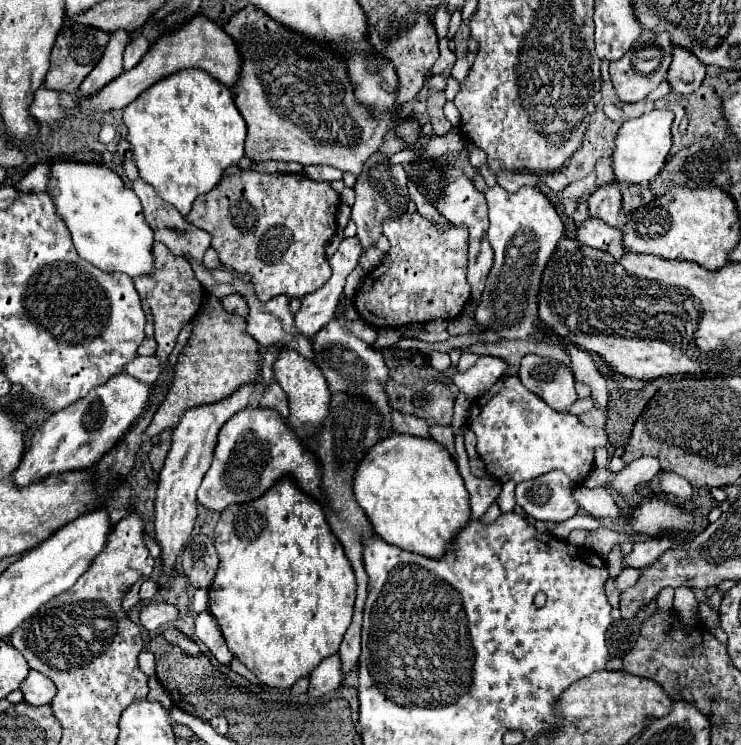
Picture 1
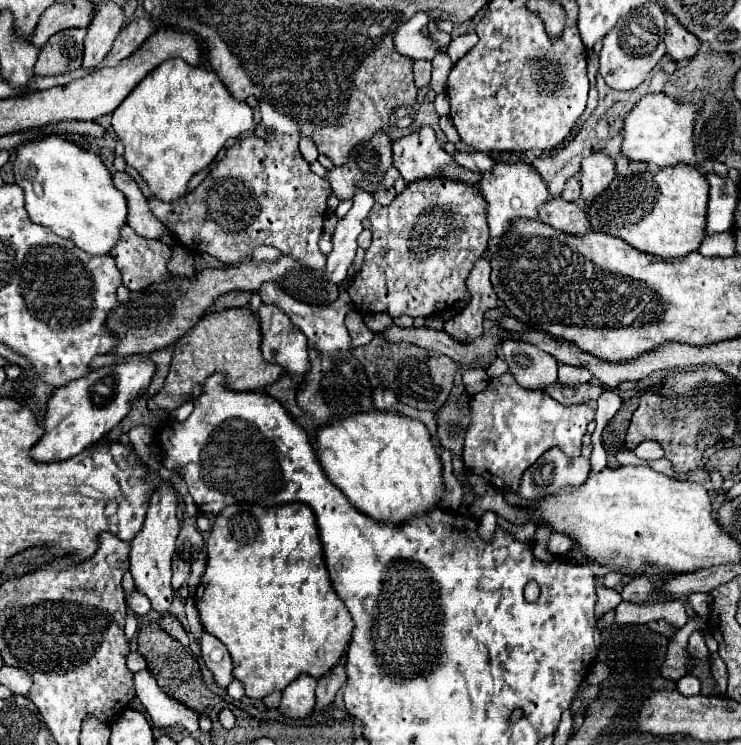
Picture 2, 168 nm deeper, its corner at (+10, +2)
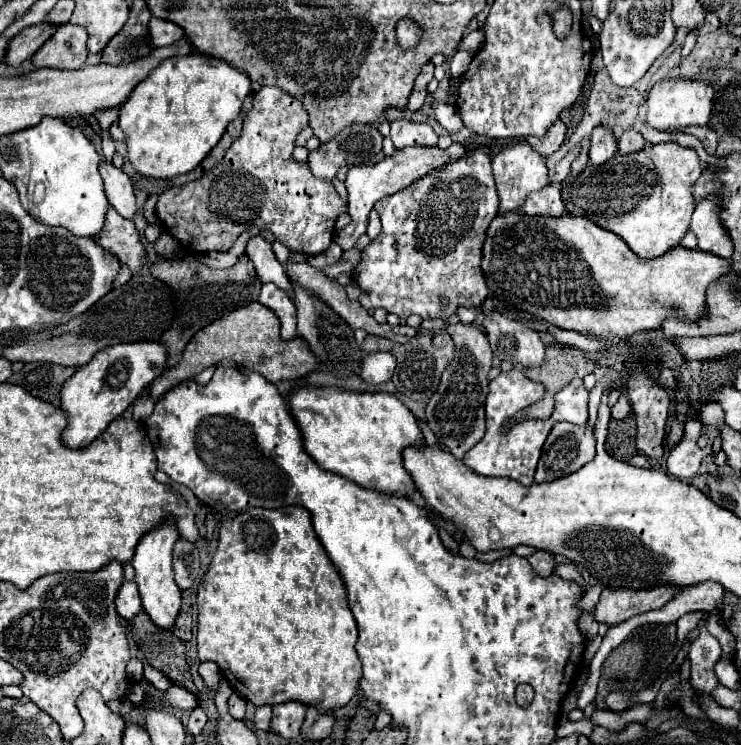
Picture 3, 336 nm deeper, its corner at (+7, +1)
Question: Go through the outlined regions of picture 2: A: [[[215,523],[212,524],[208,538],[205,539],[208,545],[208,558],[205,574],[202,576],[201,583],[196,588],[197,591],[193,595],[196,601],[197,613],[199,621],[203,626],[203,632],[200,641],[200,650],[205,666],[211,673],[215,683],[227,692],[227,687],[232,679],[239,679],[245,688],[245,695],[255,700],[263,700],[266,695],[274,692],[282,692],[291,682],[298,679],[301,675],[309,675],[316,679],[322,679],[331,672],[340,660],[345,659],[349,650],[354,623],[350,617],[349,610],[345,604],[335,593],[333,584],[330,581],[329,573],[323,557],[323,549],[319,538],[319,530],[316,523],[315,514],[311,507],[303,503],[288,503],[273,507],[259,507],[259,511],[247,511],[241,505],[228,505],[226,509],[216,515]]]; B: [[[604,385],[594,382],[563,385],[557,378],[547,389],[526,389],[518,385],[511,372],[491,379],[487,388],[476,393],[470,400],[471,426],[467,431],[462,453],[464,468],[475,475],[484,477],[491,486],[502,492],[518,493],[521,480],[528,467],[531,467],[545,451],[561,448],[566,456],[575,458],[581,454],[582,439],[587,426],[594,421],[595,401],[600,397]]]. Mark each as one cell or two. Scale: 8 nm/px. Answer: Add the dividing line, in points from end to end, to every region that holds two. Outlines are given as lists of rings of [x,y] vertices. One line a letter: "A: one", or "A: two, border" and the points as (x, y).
A: two, border (203, 630), (214, 636), (229, 653), (233, 677)
B: two, border (546, 389), (551, 396), (566, 405), (586, 401), (594, 403)

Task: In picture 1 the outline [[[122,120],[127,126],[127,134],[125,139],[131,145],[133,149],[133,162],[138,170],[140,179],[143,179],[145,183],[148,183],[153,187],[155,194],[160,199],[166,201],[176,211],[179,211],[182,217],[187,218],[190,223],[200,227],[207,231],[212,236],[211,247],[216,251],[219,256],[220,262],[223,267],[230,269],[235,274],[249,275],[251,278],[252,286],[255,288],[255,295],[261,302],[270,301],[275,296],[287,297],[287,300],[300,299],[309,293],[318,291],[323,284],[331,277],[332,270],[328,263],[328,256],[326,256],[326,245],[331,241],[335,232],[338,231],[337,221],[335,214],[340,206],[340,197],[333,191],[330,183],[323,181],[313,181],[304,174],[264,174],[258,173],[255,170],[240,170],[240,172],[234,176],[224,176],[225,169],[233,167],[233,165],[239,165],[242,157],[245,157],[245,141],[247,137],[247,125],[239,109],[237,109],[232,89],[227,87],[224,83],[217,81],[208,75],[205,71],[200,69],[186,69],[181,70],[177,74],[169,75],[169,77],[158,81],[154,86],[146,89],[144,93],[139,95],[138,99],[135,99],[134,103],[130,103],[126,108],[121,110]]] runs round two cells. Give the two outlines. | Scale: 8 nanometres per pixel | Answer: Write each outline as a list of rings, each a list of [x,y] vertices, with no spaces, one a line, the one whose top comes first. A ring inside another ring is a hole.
[[[200,69],[181,70],[158,81],[154,86],[121,110],[127,126],[125,139],[133,149],[133,162],[140,179],[153,187],[155,194],[166,201],[182,217],[189,215],[198,195],[204,195],[222,181],[225,169],[239,165],[245,157],[247,125],[237,109],[232,89]]]
[[[240,170],[234,176],[224,176],[211,191],[198,195],[186,218],[193,225],[210,233],[211,247],[224,268],[237,275],[249,275],[259,301],[270,301],[275,296],[301,300],[304,295],[323,287],[332,275],[326,245],[338,231],[335,214],[340,204],[340,197],[333,191],[330,183],[313,181],[304,174],[277,172],[267,175],[255,170]]]

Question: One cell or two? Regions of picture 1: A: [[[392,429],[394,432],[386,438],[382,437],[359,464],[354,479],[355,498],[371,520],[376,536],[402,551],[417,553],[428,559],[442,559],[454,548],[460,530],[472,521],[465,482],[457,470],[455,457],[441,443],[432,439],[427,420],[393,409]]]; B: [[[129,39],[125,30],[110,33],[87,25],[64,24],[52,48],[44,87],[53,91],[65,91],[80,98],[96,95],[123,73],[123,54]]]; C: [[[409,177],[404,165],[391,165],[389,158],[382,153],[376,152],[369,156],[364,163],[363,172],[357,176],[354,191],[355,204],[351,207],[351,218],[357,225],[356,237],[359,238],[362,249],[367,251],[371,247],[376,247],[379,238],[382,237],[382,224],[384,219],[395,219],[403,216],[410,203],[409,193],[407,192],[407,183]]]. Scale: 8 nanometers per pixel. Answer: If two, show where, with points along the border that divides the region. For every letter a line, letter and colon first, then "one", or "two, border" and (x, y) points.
A: two, border (394, 432), (413, 436), (431, 438)
B: two, border (111, 33), (102, 56), (80, 83), (77, 94)
C: one

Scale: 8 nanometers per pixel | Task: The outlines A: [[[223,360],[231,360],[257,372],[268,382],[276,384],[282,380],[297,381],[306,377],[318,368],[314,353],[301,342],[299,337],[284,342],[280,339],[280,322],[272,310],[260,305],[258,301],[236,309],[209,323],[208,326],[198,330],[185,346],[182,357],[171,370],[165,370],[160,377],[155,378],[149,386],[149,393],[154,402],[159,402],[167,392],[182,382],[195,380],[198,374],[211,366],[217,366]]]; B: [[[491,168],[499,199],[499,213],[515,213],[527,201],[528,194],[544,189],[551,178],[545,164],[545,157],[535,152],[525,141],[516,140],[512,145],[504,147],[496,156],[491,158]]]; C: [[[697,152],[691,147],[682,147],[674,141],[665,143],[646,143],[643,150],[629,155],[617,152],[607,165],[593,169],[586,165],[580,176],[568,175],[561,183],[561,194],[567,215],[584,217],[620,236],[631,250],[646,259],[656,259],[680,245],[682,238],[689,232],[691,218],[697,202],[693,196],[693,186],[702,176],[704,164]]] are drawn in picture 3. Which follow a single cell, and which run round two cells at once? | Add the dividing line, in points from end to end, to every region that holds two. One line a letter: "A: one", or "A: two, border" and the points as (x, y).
A: one
B: one
C: one

